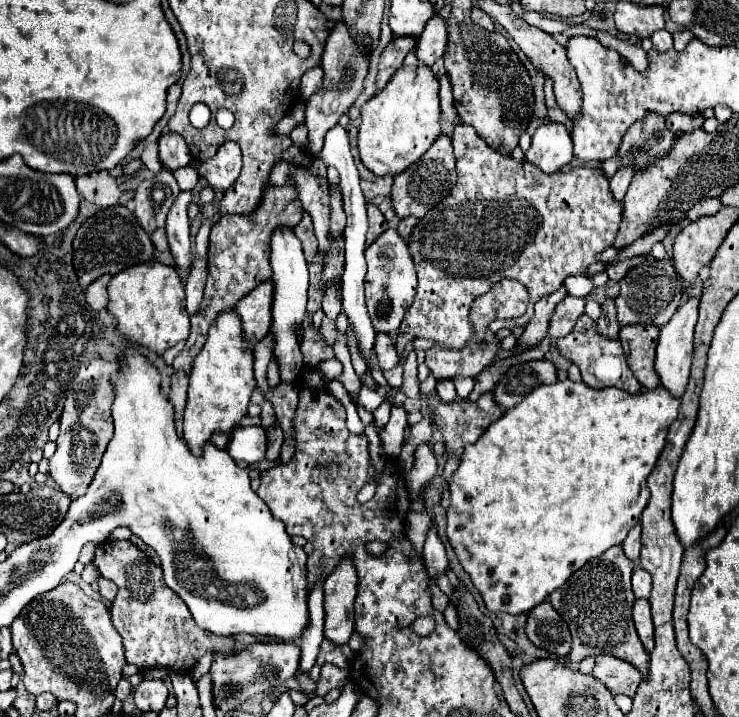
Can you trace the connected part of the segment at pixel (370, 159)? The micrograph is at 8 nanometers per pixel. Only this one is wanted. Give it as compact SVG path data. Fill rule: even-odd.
M426 65L398 69L390 83L362 107L360 119L358 155L364 167L376 177L394 177L402 173L408 165L420 159L442 133L436 75Z

